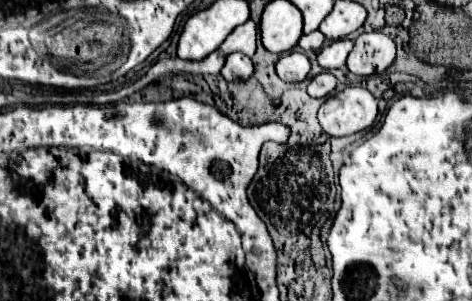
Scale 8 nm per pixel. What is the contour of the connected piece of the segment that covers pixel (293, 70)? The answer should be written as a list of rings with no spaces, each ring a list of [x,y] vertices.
[[[288,53],[276,63],[276,73],[288,83],[302,83],[310,73],[310,59],[304,53]]]

